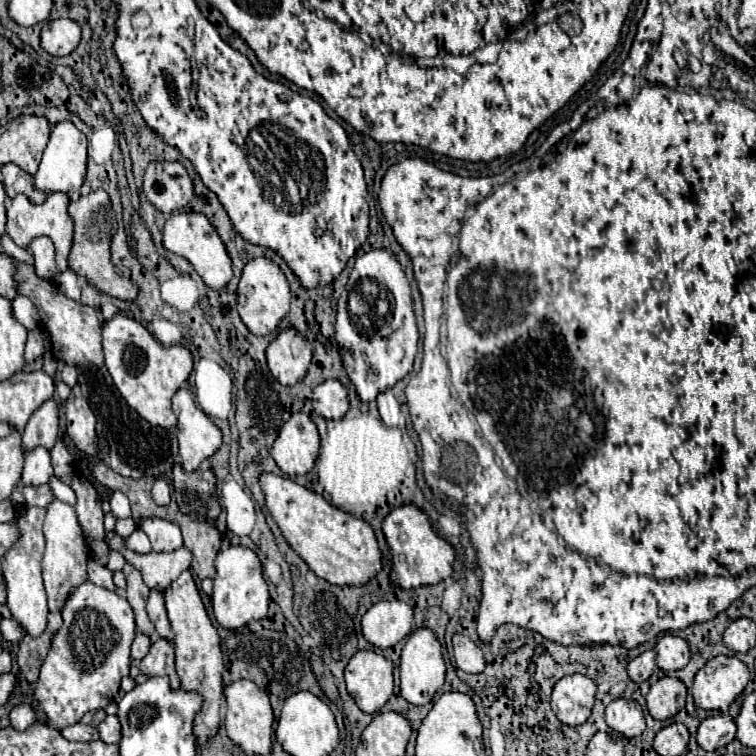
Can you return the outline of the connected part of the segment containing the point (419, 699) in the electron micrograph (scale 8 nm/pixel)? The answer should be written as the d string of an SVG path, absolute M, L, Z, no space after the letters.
M418 629L412 633L400 655L400 695L412 705L426 705L434 699L436 691L444 685L446 665L442 659L442 647L430 629Z

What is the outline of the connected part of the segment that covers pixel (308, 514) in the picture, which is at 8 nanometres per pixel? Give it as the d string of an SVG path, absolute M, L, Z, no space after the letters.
M262 473L260 487L282 537L320 579L334 585L364 585L380 571L380 549L374 531L366 521L340 511L322 495L308 491L288 477L284 479L274 473Z

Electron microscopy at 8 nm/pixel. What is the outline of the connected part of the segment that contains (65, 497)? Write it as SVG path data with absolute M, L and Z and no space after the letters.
M52 477L52 479L48 481L48 485L50 485L50 491L54 493L54 497L60 497L64 503L74 503L74 501L76 501L74 491L72 491L66 483L62 483L60 479Z

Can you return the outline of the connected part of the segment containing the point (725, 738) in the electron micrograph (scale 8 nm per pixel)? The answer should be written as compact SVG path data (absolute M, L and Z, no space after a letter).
M714 715L700 723L696 741L704 751L724 749L736 735L736 723L730 715Z

